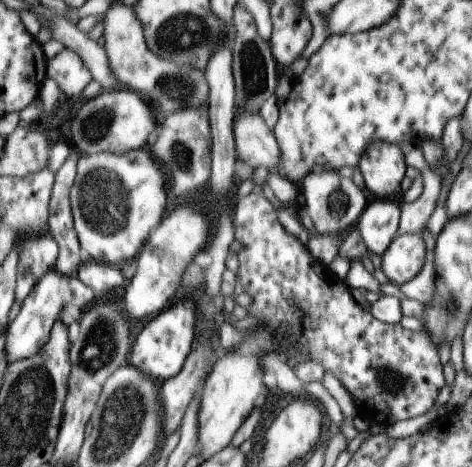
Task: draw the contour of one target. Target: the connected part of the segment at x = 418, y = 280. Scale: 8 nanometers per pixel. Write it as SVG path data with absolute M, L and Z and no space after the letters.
M426 227L421 229L420 235L425 245L423 266L411 280L400 284L398 288L406 298L419 301L423 304L430 304L435 296L436 272L433 264L433 249L436 237Z

